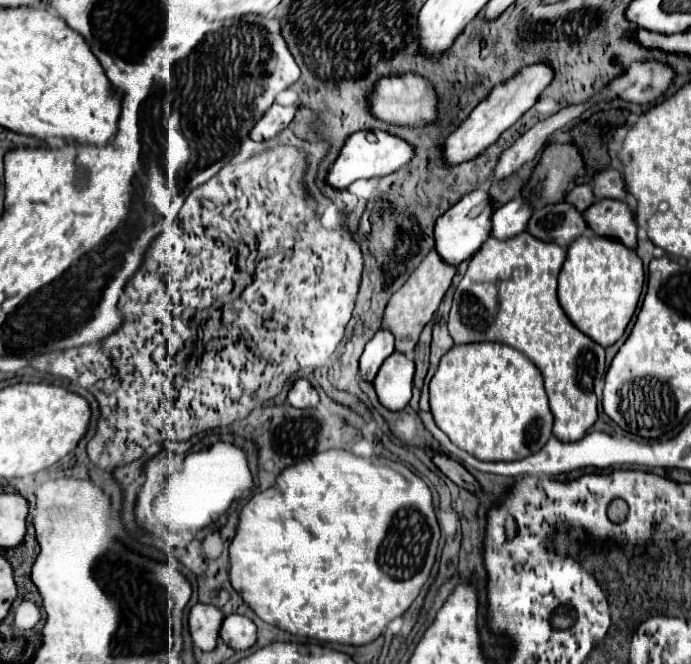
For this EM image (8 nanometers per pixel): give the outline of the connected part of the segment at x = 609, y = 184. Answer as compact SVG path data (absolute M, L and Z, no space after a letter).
M605 169L593 179L593 193L597 197L609 197L609 199L627 199L627 187L623 181L623 175L617 169Z

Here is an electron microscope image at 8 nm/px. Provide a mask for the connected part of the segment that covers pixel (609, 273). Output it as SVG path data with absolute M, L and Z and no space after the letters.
M585 233L569 245L567 259L559 273L557 293L559 303L571 323L599 345L609 347L623 337L637 309L643 283L643 263L635 251L621 245L621 241Z

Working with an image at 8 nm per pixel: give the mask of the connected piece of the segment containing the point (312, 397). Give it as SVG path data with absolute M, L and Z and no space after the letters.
M297 379L289 389L287 401L293 407L307 409L307 407L317 407L319 405L319 395L317 395L317 391L313 389L313 385L307 379Z

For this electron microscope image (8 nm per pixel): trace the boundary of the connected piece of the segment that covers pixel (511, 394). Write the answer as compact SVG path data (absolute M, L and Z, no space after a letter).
M491 341L455 345L441 357L439 369L429 383L431 413L435 423L463 451L481 461L517 461L537 453L553 435L553 413L549 409L541 371L521 351Z

